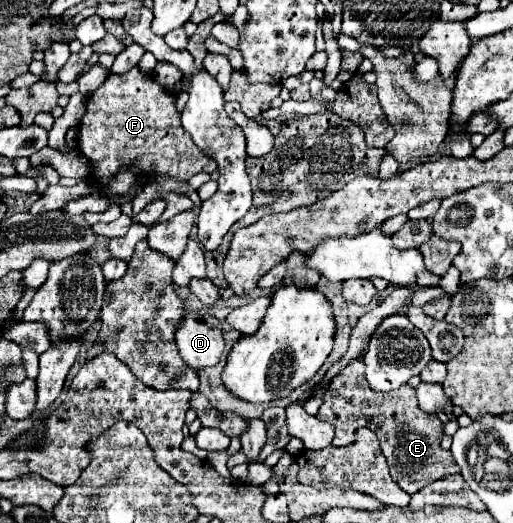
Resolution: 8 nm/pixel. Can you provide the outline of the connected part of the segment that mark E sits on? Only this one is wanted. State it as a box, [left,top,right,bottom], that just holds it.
[316,359,460,495]

